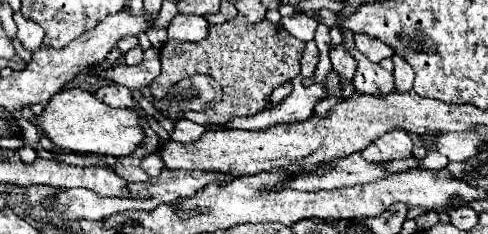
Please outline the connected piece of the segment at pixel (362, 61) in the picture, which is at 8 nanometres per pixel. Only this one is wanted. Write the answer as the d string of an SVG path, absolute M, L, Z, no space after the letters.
M344 30L344 36L346 36L346 40L344 40L346 50L352 52L352 56L354 56L356 62L358 62L358 70L356 70L354 80L352 80L356 92L360 92L360 94L370 94L370 96L386 96L386 94L396 92L392 72L386 72L380 64L374 64L374 62L370 62L368 58L364 58L364 56L354 48L354 40L352 40L352 32L350 32L350 30Z

